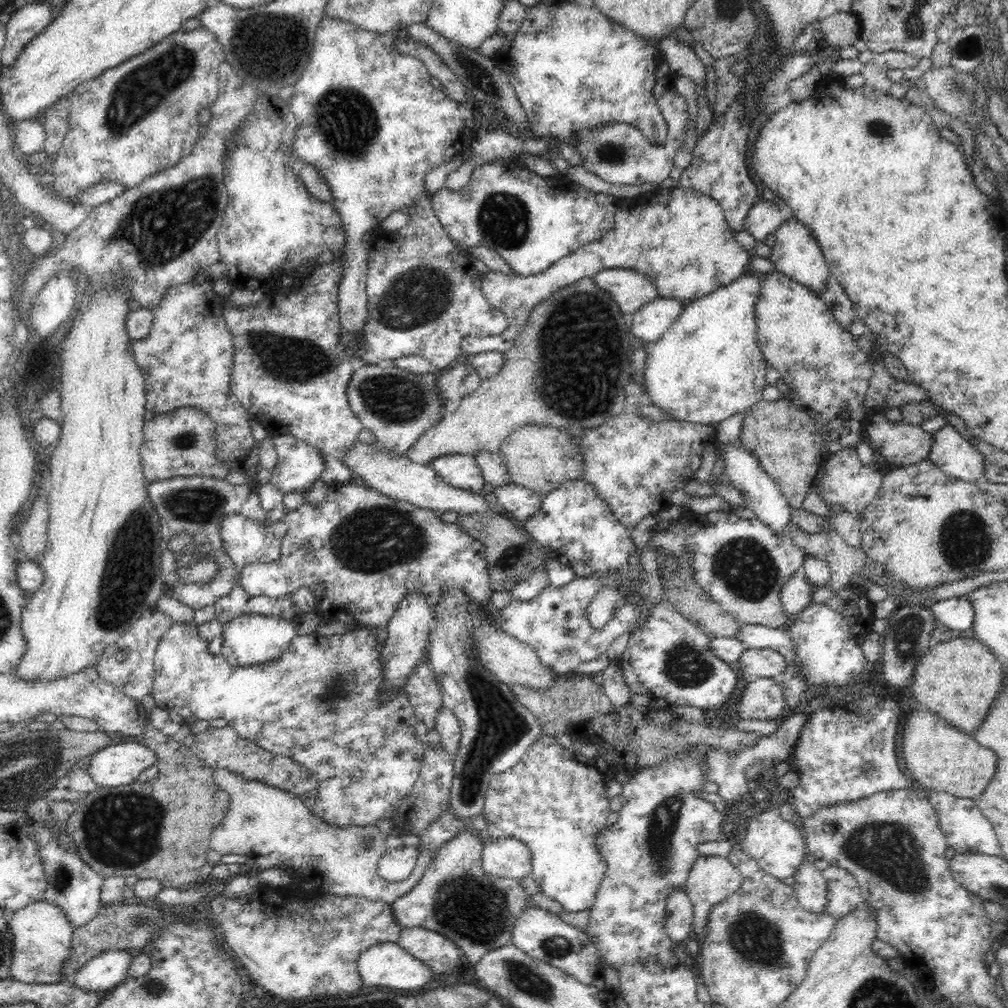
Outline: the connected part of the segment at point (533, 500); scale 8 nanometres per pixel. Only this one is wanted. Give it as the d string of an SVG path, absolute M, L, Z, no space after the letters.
M504 483L494 487L491 501L493 505L506 510L516 520L527 521L539 509L542 496L514 483Z

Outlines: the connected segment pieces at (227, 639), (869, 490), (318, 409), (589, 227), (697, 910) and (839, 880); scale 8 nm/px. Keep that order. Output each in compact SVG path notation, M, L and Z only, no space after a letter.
M241 614L234 617L223 630L221 654L232 666L256 666L276 661L288 650L292 639L298 635L292 619L264 617L258 614Z
M854 448L831 453L830 458L824 462L824 466L816 486L818 493L828 504L840 505L842 509L852 514L859 514L869 502L872 502L872 499L880 490L882 477L892 468L898 467L893 465L879 466L879 464L864 466Z
M339 255L330 262L329 264L324 264L322 266L316 266L315 269L308 274L308 278L296 286L290 294L287 293L284 298L278 298L274 300L274 306L268 308L268 297L265 296L264 300L259 302L257 305L252 305L249 307L234 307L234 305L229 304L222 312L222 317L226 322L226 327L233 334L233 346L234 353L233 365L231 370L231 382L230 382L230 393L240 401L240 404L247 410L247 412L256 419L270 434L273 435L292 435L298 438L298 440L307 442L308 444L316 447L322 457L324 457L324 472L322 472L321 479L325 483L338 484L342 482L348 482L352 479L352 471L346 466L346 463L342 461L344 458L344 452L348 448L354 446L354 442L358 440L358 434L363 428L361 420L350 410L350 405L348 402L348 395L346 395L346 390L348 390L348 382L352 380L351 376L356 370L357 363L351 356L351 349L345 348L341 343L339 332L342 330L342 326L339 320L339 288L340 282L342 282L342 276L344 276L344 265L342 265L342 258Z
M492 162L492 164L484 163L483 165L476 167L471 172L470 180L464 188L456 190L456 192L444 187L439 189L438 192L435 192L432 195L431 205L435 210L436 216L439 218L441 226L444 227L444 230L446 230L452 241L459 244L460 247L470 248L479 245L488 246L488 248L492 248L494 252L498 253L498 255L512 267L512 273L514 273L514 275L530 277L531 275L538 275L548 271L548 268L551 268L556 262L559 262L562 258L568 257L572 252L575 252L582 246L597 242L597 240L600 241L600 238L604 238L604 236L610 232L610 228L614 228L614 222L616 222L616 210L618 210L621 201L620 198L610 194L592 192L579 186L578 183L567 180L562 176L538 177L534 176L532 172L529 172L528 169L524 169L523 166L507 165L504 167Z
M701 855L692 866L688 880L683 884L688 898L693 904L693 930L694 934L700 938L701 942L706 936L706 924L708 924L708 914L712 906L734 894L742 884L741 875L738 870L729 862L728 858L721 856Z
M829 866L821 872L824 879L827 880L828 902L825 912L830 916L840 920L864 901L854 875L834 866Z

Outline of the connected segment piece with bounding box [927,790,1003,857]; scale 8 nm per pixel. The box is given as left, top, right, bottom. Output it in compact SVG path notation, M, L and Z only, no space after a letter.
M927 790L927 798L939 818L939 827L946 837L947 846L950 846L954 852L958 854L971 852L972 854L1003 857L1002 847L992 823L972 799L957 798L952 794L929 790Z

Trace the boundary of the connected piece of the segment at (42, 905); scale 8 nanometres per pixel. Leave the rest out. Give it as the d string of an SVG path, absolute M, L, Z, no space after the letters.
M40 900L13 912L7 918L13 936L11 978L24 984L54 984L61 977L63 962L71 953L71 940L75 931L59 907Z

